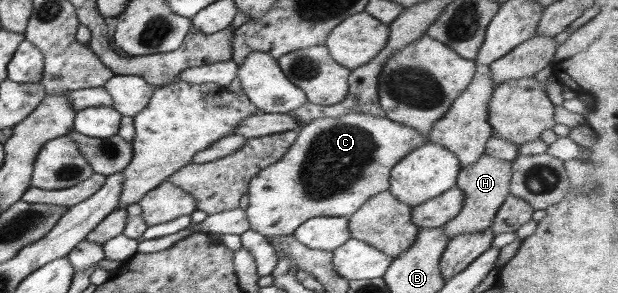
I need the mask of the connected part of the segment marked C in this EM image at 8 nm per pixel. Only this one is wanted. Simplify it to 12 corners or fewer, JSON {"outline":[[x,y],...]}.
{"outline":[[350,112],[300,126],[249,182],[250,229],[351,217],[426,144]]}

